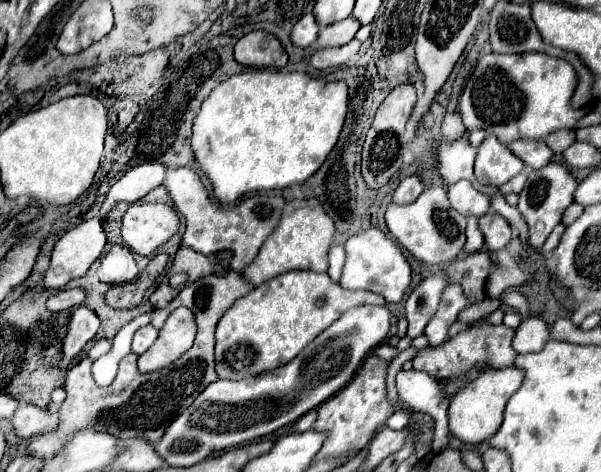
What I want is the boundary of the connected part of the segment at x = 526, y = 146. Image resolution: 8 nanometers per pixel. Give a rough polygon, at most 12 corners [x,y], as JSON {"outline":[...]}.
{"outline":[[514,140],[508,146],[526,166],[544,168],[554,152],[544,140]]}

